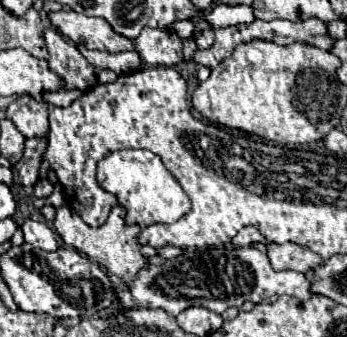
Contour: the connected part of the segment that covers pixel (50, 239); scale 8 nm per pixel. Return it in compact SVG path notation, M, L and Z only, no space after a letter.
M28 219L28 221L24 221L22 231L24 231L26 243L30 243L42 251L56 251L58 249L56 235L46 223L38 223L38 221Z

